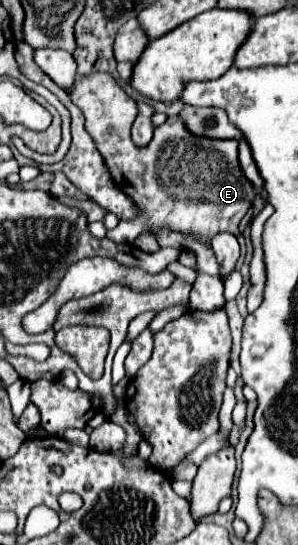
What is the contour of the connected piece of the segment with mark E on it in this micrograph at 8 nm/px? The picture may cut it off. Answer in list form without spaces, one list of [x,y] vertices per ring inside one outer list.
[[[110,74],[78,76],[78,80],[70,90],[70,98],[84,112],[86,130],[96,142],[98,152],[104,156],[104,162],[112,174],[114,184],[118,184],[118,188],[142,208],[142,218],[134,220],[134,224],[120,222],[114,230],[108,230],[106,236],[110,240],[132,244],[142,232],[146,232],[148,226],[170,226],[180,232],[200,234],[206,240],[210,240],[214,234],[220,234],[220,232],[232,232],[238,236],[238,222],[242,220],[242,216],[246,214],[246,210],[250,208],[256,196],[252,184],[244,178],[238,164],[238,140],[198,138],[190,134],[184,122],[176,116],[176,118],[168,118],[162,126],[154,130],[154,138],[146,148],[138,148],[131,140],[135,111],[138,111],[137,104],[122,92],[122,88],[114,82]]]

